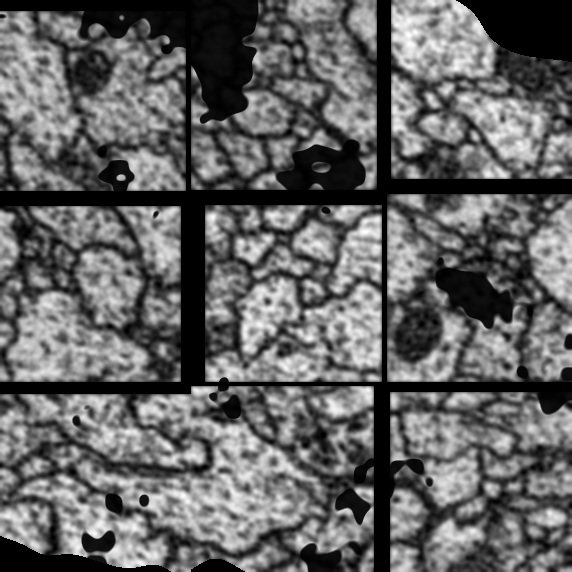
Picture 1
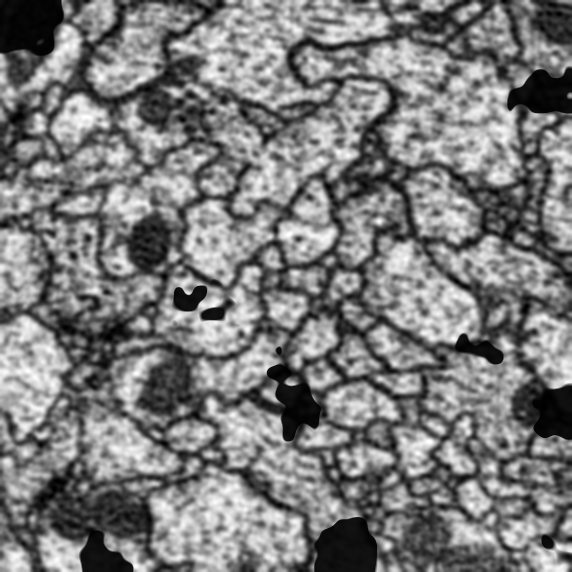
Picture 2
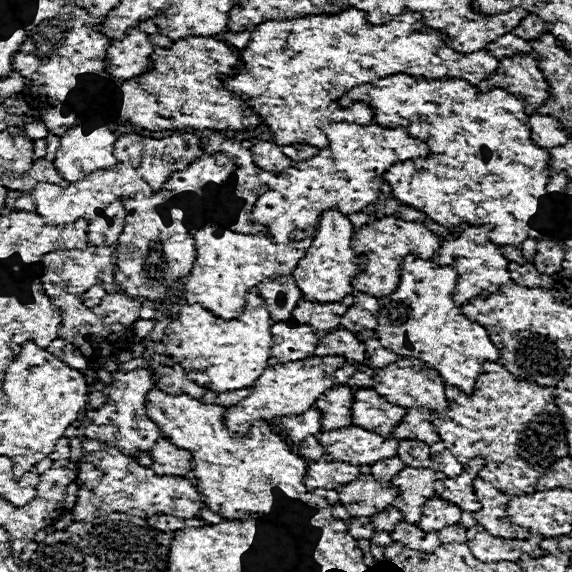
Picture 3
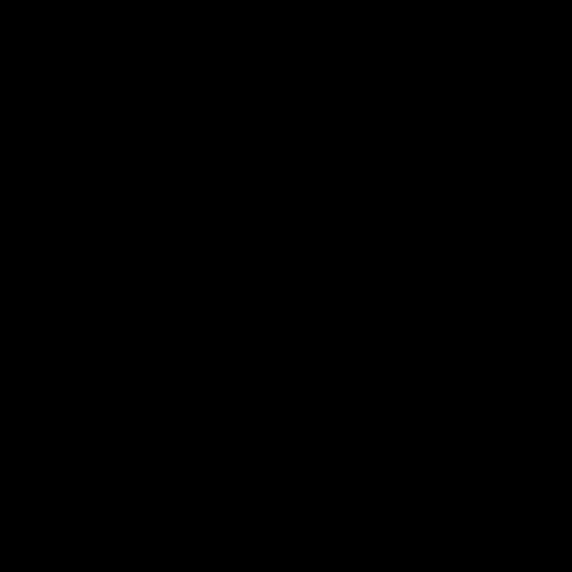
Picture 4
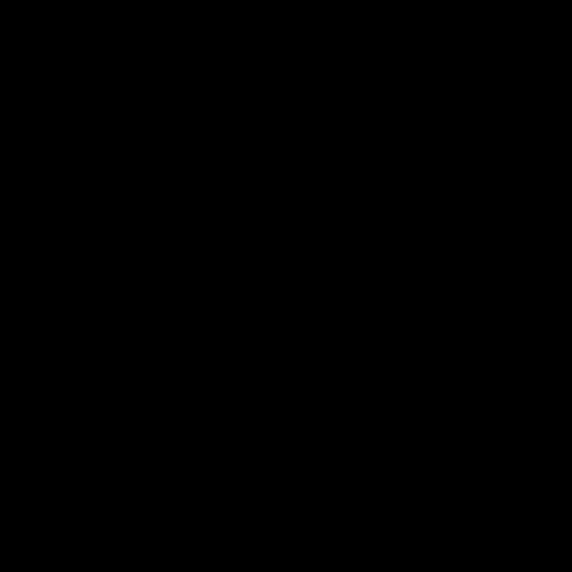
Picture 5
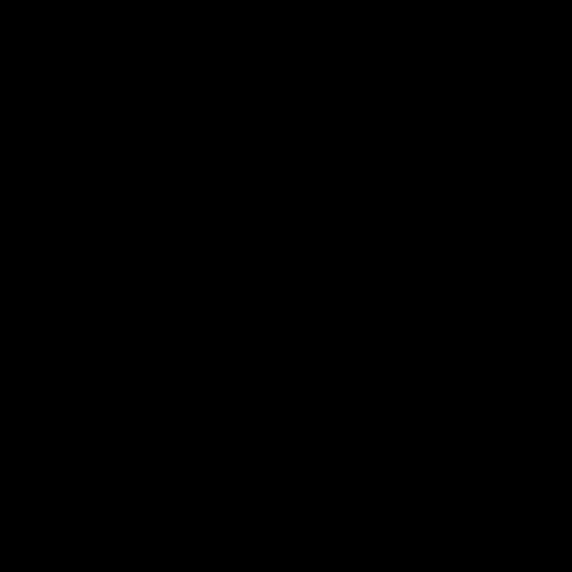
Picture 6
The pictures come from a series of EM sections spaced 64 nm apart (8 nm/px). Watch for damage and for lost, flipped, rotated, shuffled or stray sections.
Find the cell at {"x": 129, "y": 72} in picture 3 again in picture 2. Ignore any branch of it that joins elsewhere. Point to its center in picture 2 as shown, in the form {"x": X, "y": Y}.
{"x": 99, "y": 16}

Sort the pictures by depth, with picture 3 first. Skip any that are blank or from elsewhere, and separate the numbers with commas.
3, 1, 2

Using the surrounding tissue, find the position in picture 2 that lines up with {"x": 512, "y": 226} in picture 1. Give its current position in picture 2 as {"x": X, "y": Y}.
{"x": 92, "y": 371}

